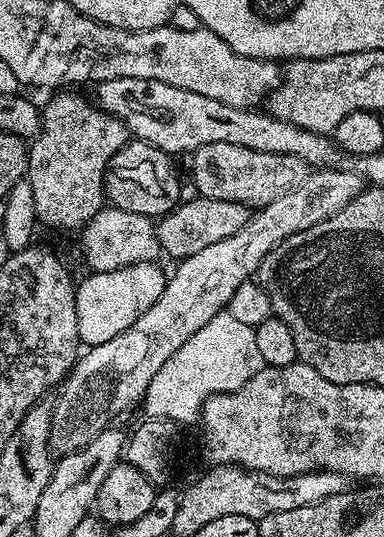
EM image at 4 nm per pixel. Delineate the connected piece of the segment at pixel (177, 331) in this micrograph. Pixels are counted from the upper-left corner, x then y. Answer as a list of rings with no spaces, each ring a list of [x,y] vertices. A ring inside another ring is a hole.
[[[322,168],[313,171],[308,179],[302,182],[302,186],[282,194],[282,198],[259,209],[238,234],[230,234],[230,238],[222,238],[222,242],[214,242],[214,246],[206,246],[206,250],[198,250],[198,254],[190,254],[186,259],[179,261],[175,265],[176,273],[171,273],[167,286],[162,290],[162,298],[158,298],[158,302],[154,302],[154,306],[150,306],[150,310],[146,310],[146,314],[142,314],[142,318],[138,318],[134,326],[122,330],[122,334],[110,338],[110,342],[91,345],[73,364],[71,372],[59,389],[60,398],[55,400],[52,410],[51,447],[60,454],[77,452],[79,448],[85,448],[91,440],[98,438],[98,434],[113,427],[123,412],[130,411],[135,404],[137,407],[143,401],[150,382],[154,382],[154,374],[158,374],[158,370],[166,366],[166,358],[177,352],[186,342],[186,338],[198,334],[198,330],[202,330],[202,326],[206,326],[210,318],[225,311],[234,290],[249,283],[259,273],[260,264],[266,258],[266,254],[270,254],[270,250],[274,250],[286,238],[338,214],[342,206],[358,198],[358,194],[362,194],[366,187],[364,177],[355,170],[340,171],[344,170]]]

